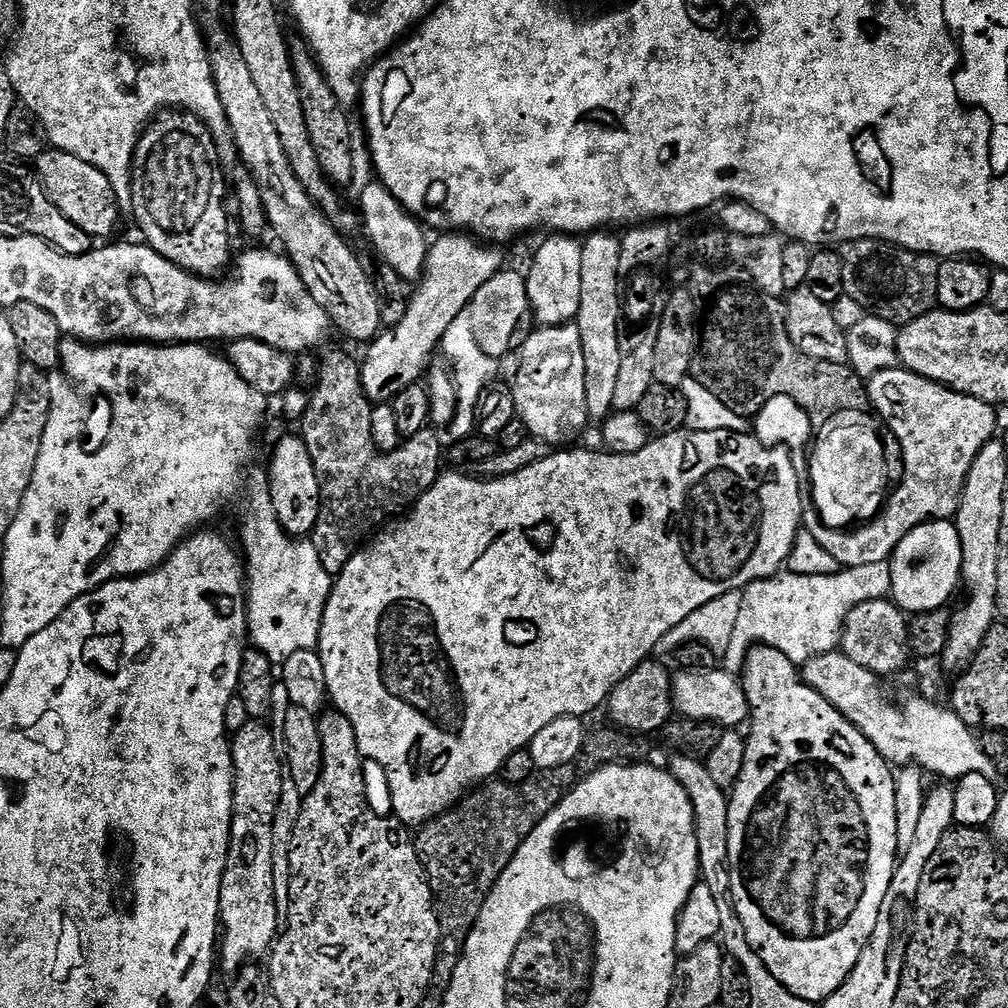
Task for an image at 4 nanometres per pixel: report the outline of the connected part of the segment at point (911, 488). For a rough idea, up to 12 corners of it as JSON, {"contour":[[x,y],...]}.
{"contour":[[903,366],[866,385],[902,475],[864,530],[803,531],[844,568],[874,566],[919,524],[955,517],[997,435],[993,405]]}

